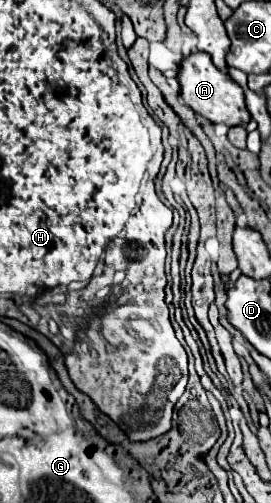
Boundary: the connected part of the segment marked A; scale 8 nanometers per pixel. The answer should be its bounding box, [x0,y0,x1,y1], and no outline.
[177,51,251,127]

